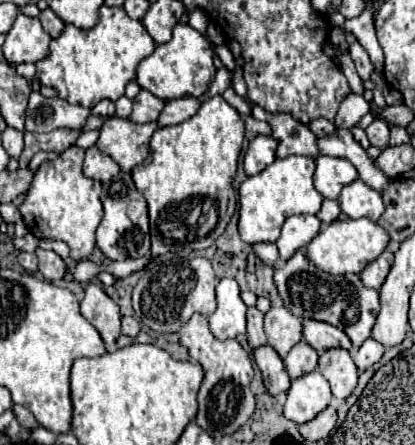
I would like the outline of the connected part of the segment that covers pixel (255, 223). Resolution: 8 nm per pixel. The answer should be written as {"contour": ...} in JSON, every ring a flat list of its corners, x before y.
{"contour":[[292,155,286,159,276,159,268,169,262,173,248,177,240,185,240,237,254,245,260,241,276,241,280,237,282,223,292,217,292,215,316,215,322,207,322,193,316,191,314,187,314,171,316,171,316,161,306,155]]}

